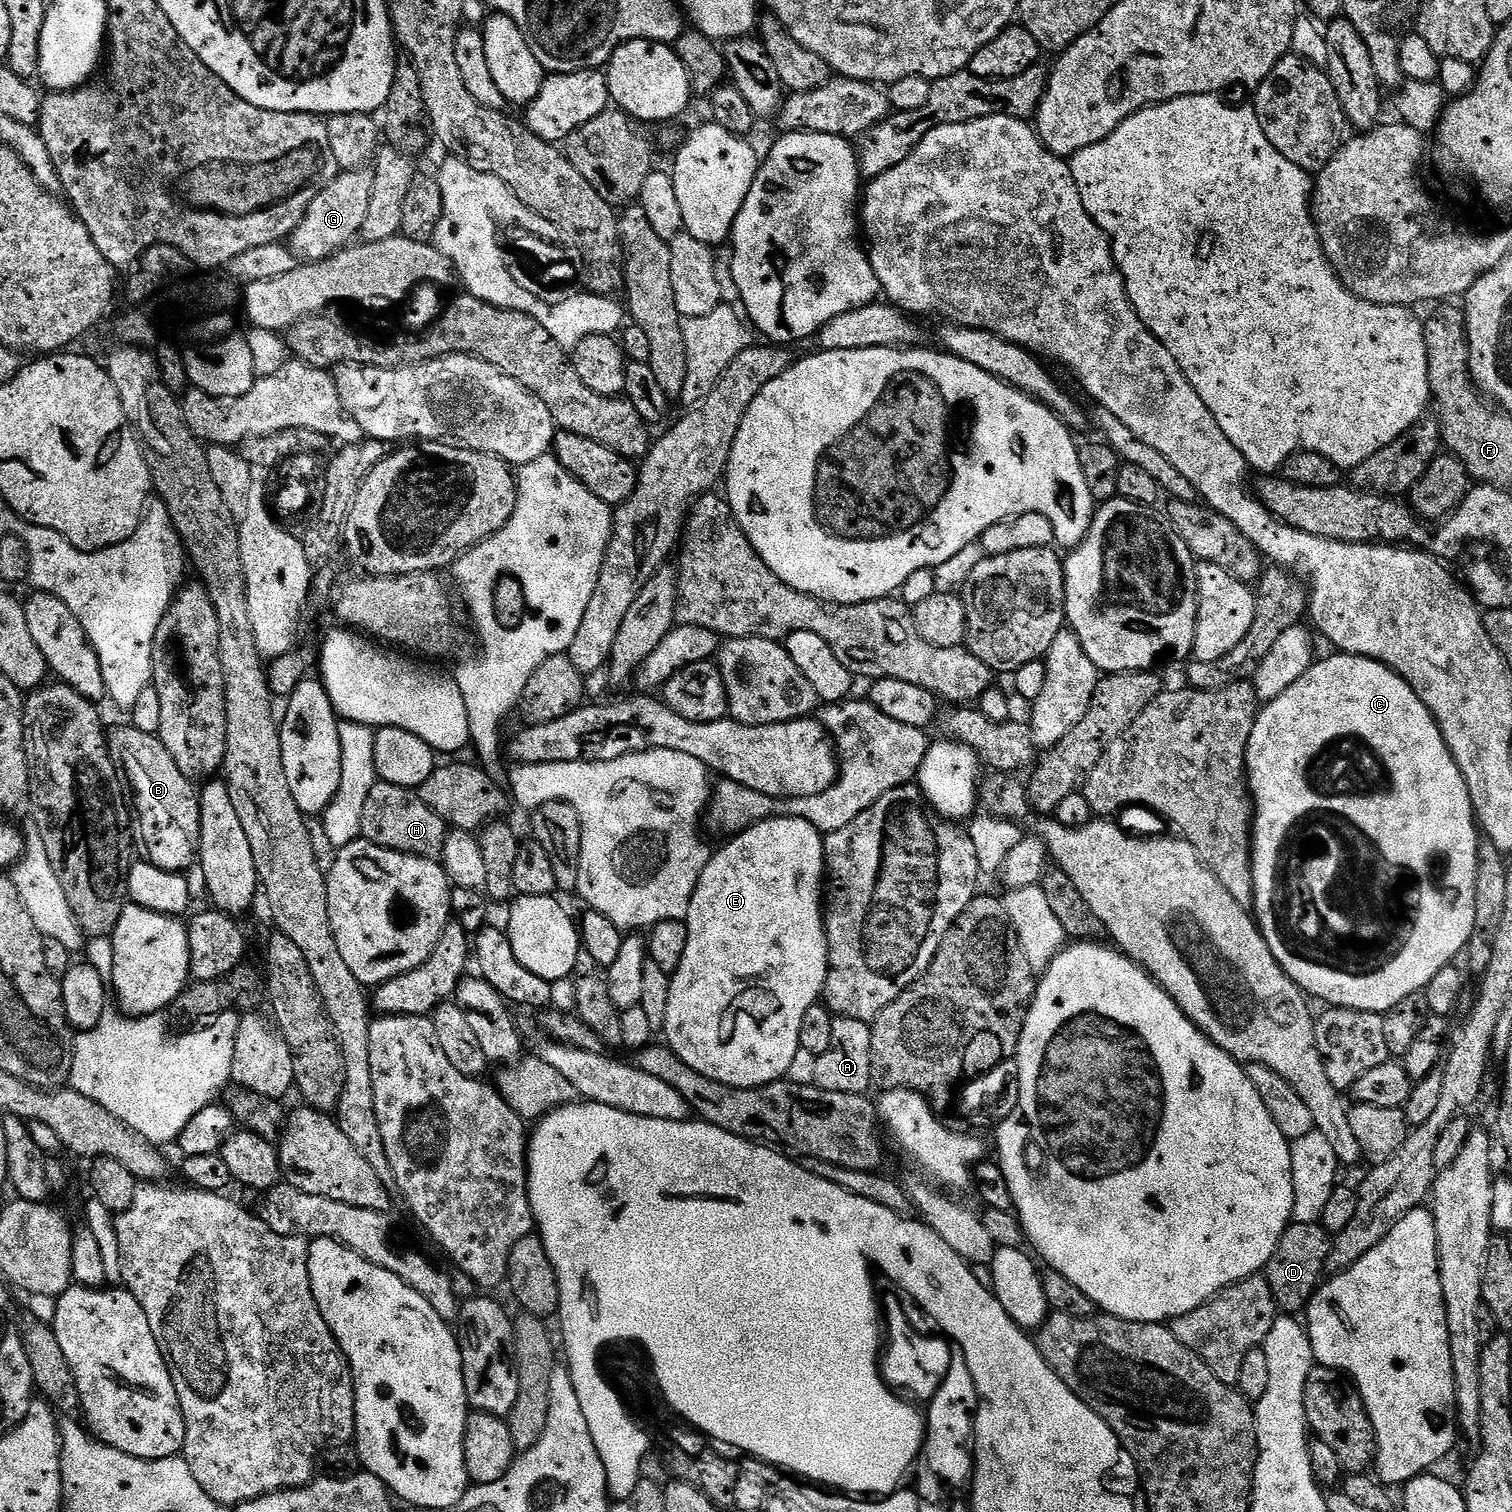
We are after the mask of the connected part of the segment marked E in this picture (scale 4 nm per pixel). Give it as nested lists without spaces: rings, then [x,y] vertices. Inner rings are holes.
[[[772,816],[769,820],[758,822],[754,826],[750,826],[744,832],[737,832],[731,837],[732,840],[725,848],[720,848],[711,853],[708,858],[708,864],[702,870],[702,878],[698,878],[698,886],[694,890],[694,894],[690,898],[690,910],[686,917],[688,926],[688,937],[686,938],[686,954],[682,954],[682,966],[678,966],[676,972],[671,973],[672,985],[670,986],[670,1002],[666,1006],[666,1022],[662,1033],[663,1039],[666,1041],[667,1047],[671,1048],[674,1054],[678,1054],[678,1058],[682,1058],[682,1062],[686,1062],[686,1066],[690,1066],[690,1070],[698,1070],[698,1074],[702,1074],[706,1078],[714,1078],[714,1082],[722,1082],[726,1086],[734,1086],[735,1088],[760,1088],[763,1084],[772,1084],[778,1079],[787,1077],[790,1070],[790,1062],[794,1062],[794,1054],[798,1054],[800,1049],[800,1035],[802,1034],[802,1018],[806,1015],[806,1010],[810,1010],[810,1006],[814,1006],[823,997],[824,983],[828,977],[828,939],[826,938],[826,930],[824,929],[824,906],[822,901],[826,896],[826,869],[824,867],[824,836],[812,825],[808,820],[803,820],[800,816]]]

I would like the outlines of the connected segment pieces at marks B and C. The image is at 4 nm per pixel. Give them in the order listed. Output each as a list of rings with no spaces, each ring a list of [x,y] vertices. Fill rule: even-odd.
[[[125,726],[116,728],[113,732],[111,729],[107,738],[108,753],[112,755],[112,761],[123,776],[130,795],[138,840],[139,843],[141,840],[146,850],[147,861],[168,872],[187,871],[187,867],[191,863],[193,865],[199,855],[201,836],[200,794],[193,781],[189,780],[186,774],[182,774],[182,770],[178,770],[178,762],[170,758],[170,750],[166,750],[159,735],[142,734],[142,730]]]
[[[1332,655],[1336,656],[1328,656],[1325,660],[1317,659],[1310,666],[1310,670],[1306,670],[1306,674],[1302,674],[1302,678],[1298,678],[1298,682],[1294,682],[1294,686],[1290,686],[1290,690],[1285,690],[1283,694],[1278,694],[1278,698],[1267,701],[1257,712],[1254,730],[1250,734],[1250,742],[1248,743],[1248,791],[1252,794],[1254,805],[1254,847],[1252,850],[1253,880],[1255,882],[1254,919],[1260,925],[1260,933],[1266,938],[1272,953],[1278,954],[1278,958],[1282,958],[1281,964],[1290,966],[1284,972],[1309,997],[1315,998],[1317,996],[1318,999],[1325,1000],[1325,1005],[1333,1008],[1353,1008],[1363,1012],[1383,1014],[1389,1012],[1394,1006],[1398,1006],[1398,1002],[1402,1002],[1402,998],[1412,996],[1415,992],[1427,988],[1430,978],[1434,978],[1434,974],[1438,974],[1438,970],[1442,970],[1446,965],[1453,963],[1457,959],[1455,956],[1459,952],[1461,955],[1467,949],[1468,941],[1472,939],[1476,932],[1474,894],[1478,882],[1478,850],[1480,849],[1482,836],[1478,831],[1476,816],[1472,812],[1470,790],[1466,786],[1466,778],[1462,776],[1462,770],[1458,768],[1458,762],[1454,760],[1446,746],[1442,730],[1436,719],[1430,714],[1426,702],[1422,702],[1422,698],[1418,698],[1418,694],[1414,694],[1412,687],[1397,672],[1390,670],[1390,666],[1365,656]],[[1372,756],[1380,763],[1380,768],[1384,771],[1385,778],[1388,779],[1388,785],[1385,788],[1378,789],[1377,792],[1364,792],[1364,764],[1370,763]]]

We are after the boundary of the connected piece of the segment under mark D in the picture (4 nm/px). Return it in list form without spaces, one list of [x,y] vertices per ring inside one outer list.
[[[1293,1222],[1284,1231],[1278,1242],[1278,1250],[1274,1250],[1266,1269],[1270,1290],[1274,1294],[1277,1309],[1281,1313],[1300,1314],[1307,1309],[1328,1267],[1333,1239],[1333,1233],[1326,1231],[1321,1223],[1298,1224]]]

